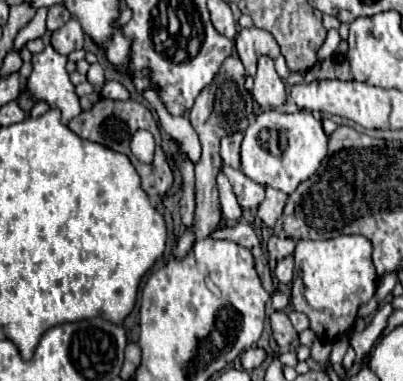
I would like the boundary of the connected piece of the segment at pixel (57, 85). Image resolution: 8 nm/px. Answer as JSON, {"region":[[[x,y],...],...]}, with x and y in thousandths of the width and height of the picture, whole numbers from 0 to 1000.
{"region":[[[114,121],[109,136],[79,147],[79,168],[84,184],[65,231],[84,247],[84,262],[109,262],[124,283],[144,283],[154,294],[154,320],[169,325],[203,289],[184,220],[164,189],[164,147],[144,142],[129,121]]]}

